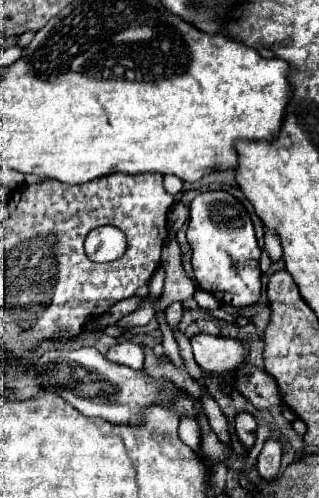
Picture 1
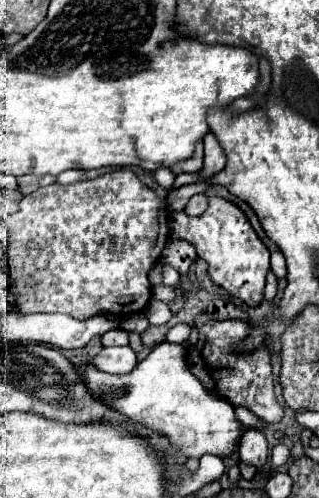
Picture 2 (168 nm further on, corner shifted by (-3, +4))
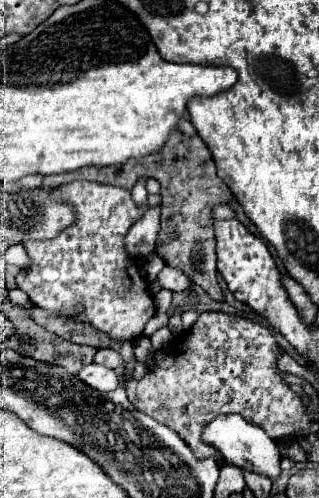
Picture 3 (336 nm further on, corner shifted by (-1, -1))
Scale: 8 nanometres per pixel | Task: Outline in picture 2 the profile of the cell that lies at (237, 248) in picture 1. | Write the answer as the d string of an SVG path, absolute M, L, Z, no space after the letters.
M211 197L207 211L199 217L189 217L183 211L171 213L169 231L171 237L185 239L195 245L197 255L209 263L211 279L233 297L241 299L249 307L257 307L263 301L263 289L269 271L269 249L257 237L237 205L221 197Z

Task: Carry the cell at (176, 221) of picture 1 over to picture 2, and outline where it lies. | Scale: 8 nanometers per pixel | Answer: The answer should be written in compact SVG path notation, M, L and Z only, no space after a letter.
M199 193L199 195L193 195L185 207L185 213L187 215L201 215L201 211L207 209L207 195L205 193Z

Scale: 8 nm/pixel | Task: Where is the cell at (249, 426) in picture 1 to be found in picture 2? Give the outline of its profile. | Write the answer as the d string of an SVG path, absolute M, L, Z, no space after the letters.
M247 429L239 445L239 461L253 465L255 469L261 469L267 463L267 457L269 457L269 445L263 431Z

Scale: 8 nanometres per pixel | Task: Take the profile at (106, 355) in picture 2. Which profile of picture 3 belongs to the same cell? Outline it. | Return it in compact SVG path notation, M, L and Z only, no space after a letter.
M95 362L87 364L87 368L83 368L77 376L99 392L111 392L123 382L123 376L115 368L107 368L105 364L95 364Z

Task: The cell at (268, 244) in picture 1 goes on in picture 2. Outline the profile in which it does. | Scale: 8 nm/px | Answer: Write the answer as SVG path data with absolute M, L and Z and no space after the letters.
M281 251L271 253L271 271L275 273L275 277L277 277L277 279L285 277L287 269L285 269L285 257L283 257L283 253L281 253Z

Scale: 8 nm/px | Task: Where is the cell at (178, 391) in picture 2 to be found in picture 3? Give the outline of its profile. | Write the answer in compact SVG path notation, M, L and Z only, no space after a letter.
M223 414L223 416L213 418L211 422L205 424L201 438L203 438L203 442L213 446L223 456L225 464L233 464L239 468L249 468L253 472L261 472L261 474L269 476L271 480L277 480L277 476L281 472L281 468L279 468L281 454L279 454L275 440L271 440L259 426L247 422L239 414Z

